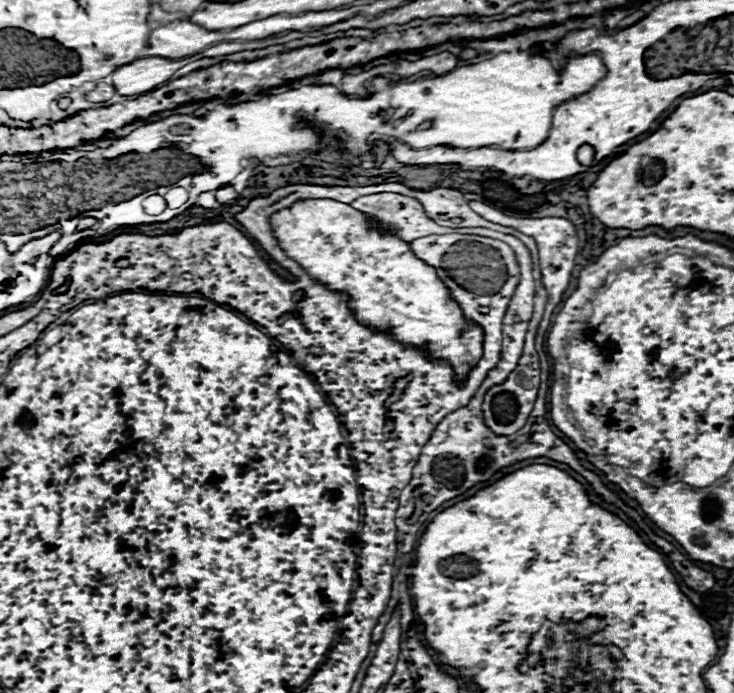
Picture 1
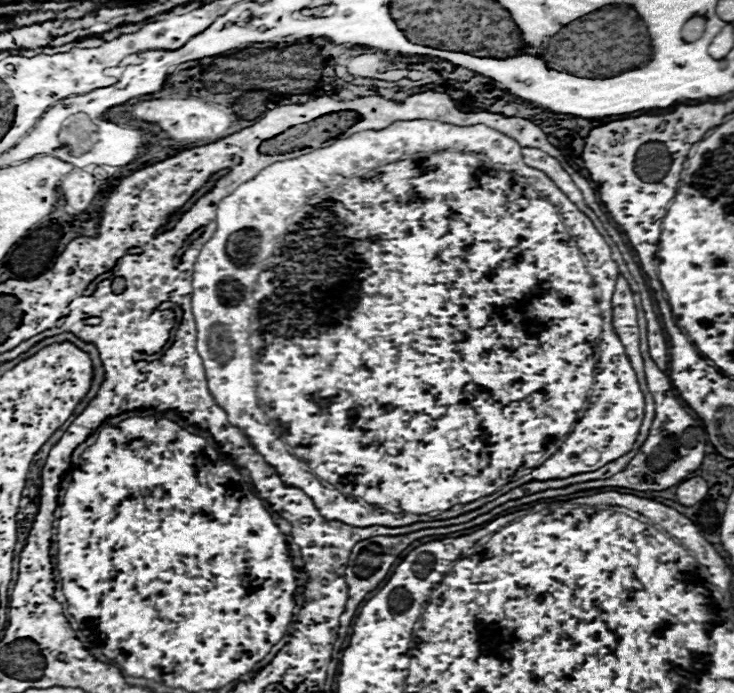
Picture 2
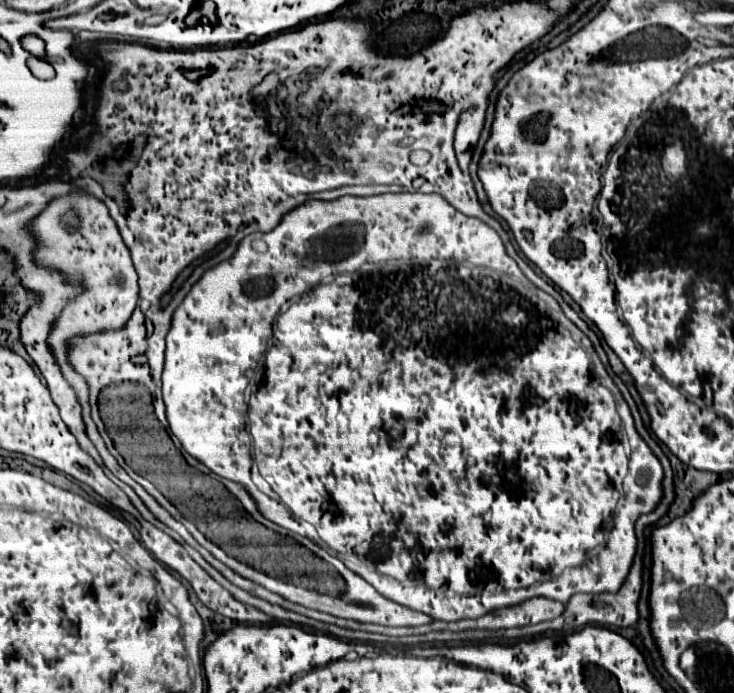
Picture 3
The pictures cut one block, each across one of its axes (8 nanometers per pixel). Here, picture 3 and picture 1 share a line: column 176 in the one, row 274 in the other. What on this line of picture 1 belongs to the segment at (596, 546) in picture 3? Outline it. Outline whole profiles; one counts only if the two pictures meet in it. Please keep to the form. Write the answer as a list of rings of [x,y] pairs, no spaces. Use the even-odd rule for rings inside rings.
[[[308,198],[296,200],[292,206],[274,212],[268,220],[272,226],[272,234],[276,236],[282,252],[288,258],[296,260],[308,272],[310,278],[322,282],[326,288],[348,294],[348,306],[360,324],[368,326],[370,330],[390,332],[390,336],[400,344],[426,346],[432,356],[448,360],[452,364],[456,380],[466,380],[468,372],[482,358],[482,326],[476,322],[468,322],[464,318],[462,308],[450,296],[450,290],[438,276],[436,268],[420,260],[412,252],[410,242],[404,242],[394,234],[380,232],[378,220],[374,220],[366,212],[360,212],[350,204],[332,198]]]

